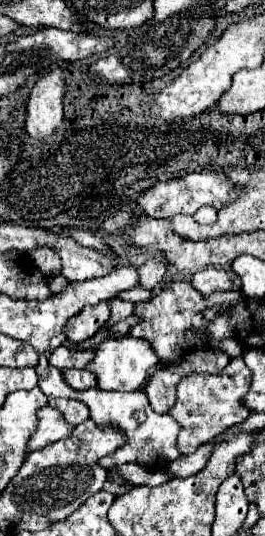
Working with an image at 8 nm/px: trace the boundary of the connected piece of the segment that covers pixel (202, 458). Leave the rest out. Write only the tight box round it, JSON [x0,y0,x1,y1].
[167,435,223,479]

